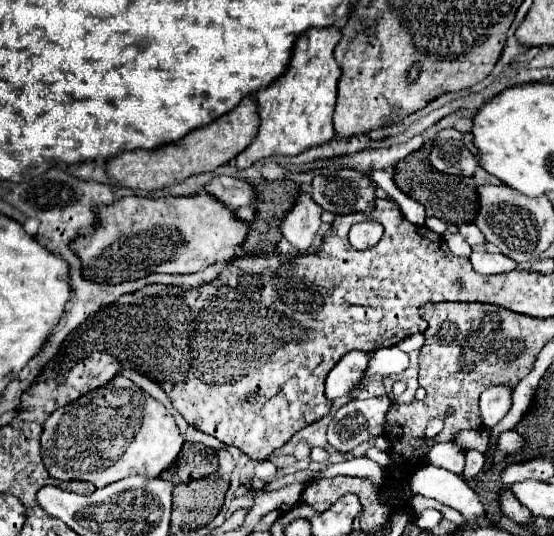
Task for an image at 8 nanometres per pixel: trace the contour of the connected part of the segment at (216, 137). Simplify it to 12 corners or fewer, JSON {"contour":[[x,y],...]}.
{"contour":[[253,96],[157,150],[107,162],[121,186],[161,190],[229,164],[259,132]]}

